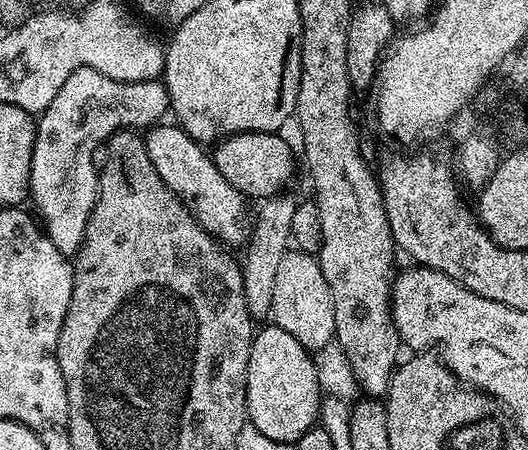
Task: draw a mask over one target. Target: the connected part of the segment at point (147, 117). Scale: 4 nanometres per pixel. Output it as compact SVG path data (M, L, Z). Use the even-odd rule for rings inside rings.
M77 68L66 80L52 103L39 116L36 123L34 149L31 153L31 185L29 196L36 205L37 218L42 229L54 245L66 256L73 256L84 239L89 215L96 204L99 187L98 165L94 163L96 148L103 146L114 132L126 128L148 129L157 126L169 112L169 93L161 80L120 82L94 68Z

